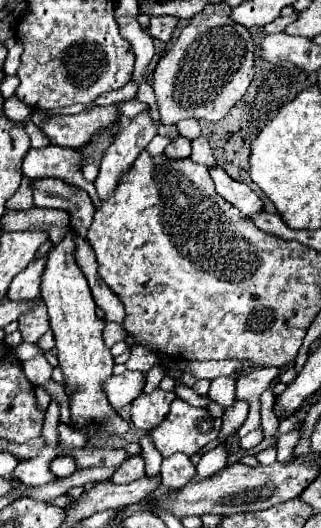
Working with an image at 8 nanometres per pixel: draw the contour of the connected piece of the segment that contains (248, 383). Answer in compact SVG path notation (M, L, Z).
M266 367L256 369L256 371L236 379L236 401L248 401L248 405L250 405L248 419L237 432L238 441L248 435L250 431L260 429L260 395L264 393L264 389L272 383L272 379L278 373L280 373L279 368Z

